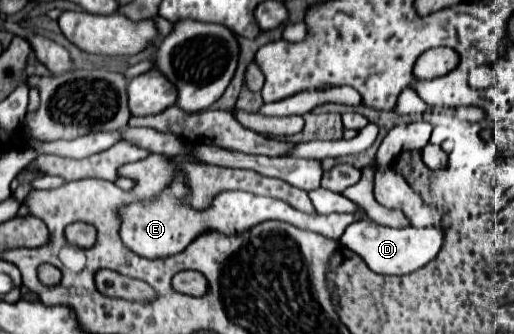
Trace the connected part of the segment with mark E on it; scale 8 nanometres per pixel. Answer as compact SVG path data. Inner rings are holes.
M179 174L177 180L167 190L163 190L163 194L159 194L153 202L131 204L131 206L123 208L121 210L121 220L123 220L121 238L123 238L123 242L133 252L137 252L145 258L163 258L163 256L177 254L177 252L185 250L189 246L189 242L197 238L197 234L207 232L207 230L219 230L223 234L239 234L245 228L253 228L265 220L283 220L283 222L289 222L293 226L313 230L329 240L339 240L341 234L345 232L345 228L353 220L363 218L363 214L329 214L329 216L313 214L313 216L309 216L309 214L303 214L303 212L291 208L283 200L259 198L251 192L221 192L221 196L215 196L209 210L199 212L199 210L193 210L181 202L185 196L187 196L187 186L183 180L183 174Z

